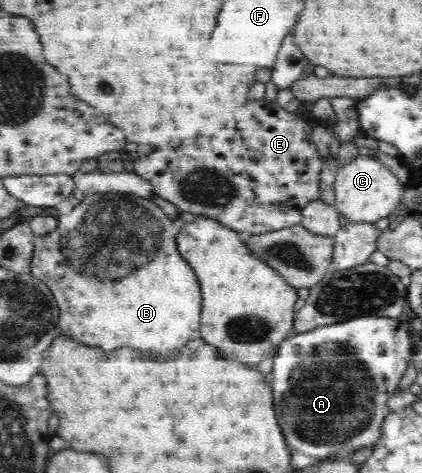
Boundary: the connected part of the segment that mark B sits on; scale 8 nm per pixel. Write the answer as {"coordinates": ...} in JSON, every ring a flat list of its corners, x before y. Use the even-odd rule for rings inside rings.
{"coordinates":[[129,193,85,195,67,215,58,215,57,228,33,239,30,264,33,280,42,280,52,292,59,309,58,326,70,339,87,346,114,351,126,347,144,349,168,357,168,351,182,347,198,331,201,317,201,289,198,276,182,259,176,243,179,230,152,199],[98,279,118,279,100,283]]}

